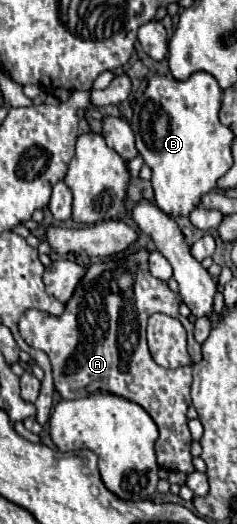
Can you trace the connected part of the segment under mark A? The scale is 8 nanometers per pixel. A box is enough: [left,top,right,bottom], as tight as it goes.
[18,252,202,474]

